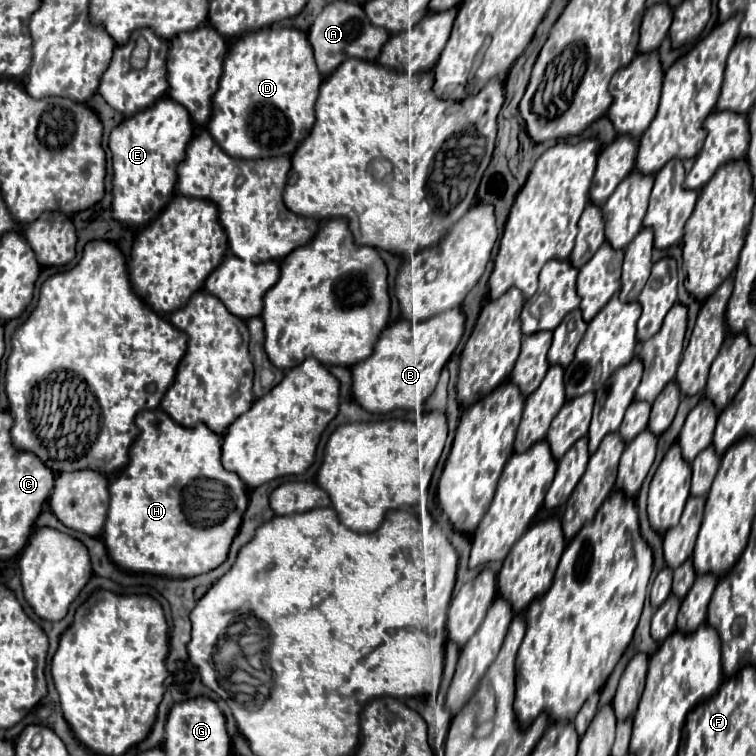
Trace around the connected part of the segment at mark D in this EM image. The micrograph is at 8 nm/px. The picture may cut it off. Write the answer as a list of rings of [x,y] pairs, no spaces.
[[[277,25],[265,27],[261,31],[247,33],[231,47],[225,57],[223,77],[219,91],[213,97],[213,115],[207,123],[209,133],[223,147],[225,153],[239,159],[259,159],[259,157],[279,157],[293,155],[297,145],[311,133],[315,123],[315,101],[321,87],[321,73],[317,71],[315,57],[311,53],[311,43],[307,35],[297,29],[281,29]]]

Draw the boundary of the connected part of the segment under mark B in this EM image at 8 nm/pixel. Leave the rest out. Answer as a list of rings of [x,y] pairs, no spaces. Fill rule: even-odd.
[[[449,309],[421,323],[401,319],[389,325],[381,333],[373,355],[351,369],[353,401],[369,413],[389,413],[395,409],[411,411],[421,407],[433,393],[441,369],[459,345],[463,329],[465,315],[461,313],[461,309]]]

